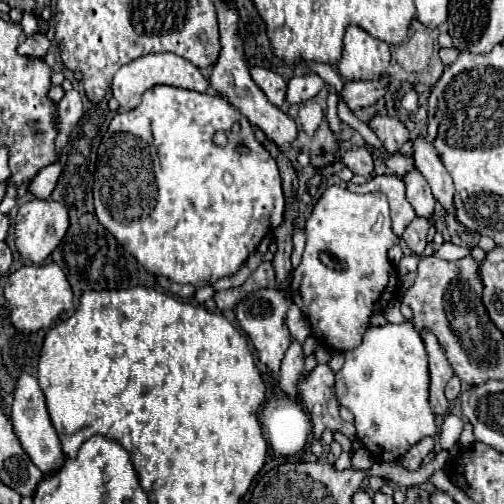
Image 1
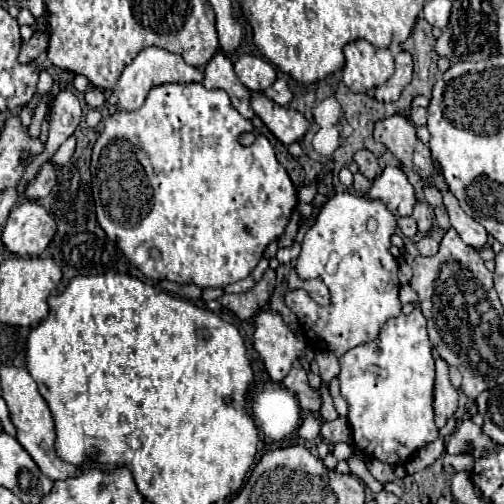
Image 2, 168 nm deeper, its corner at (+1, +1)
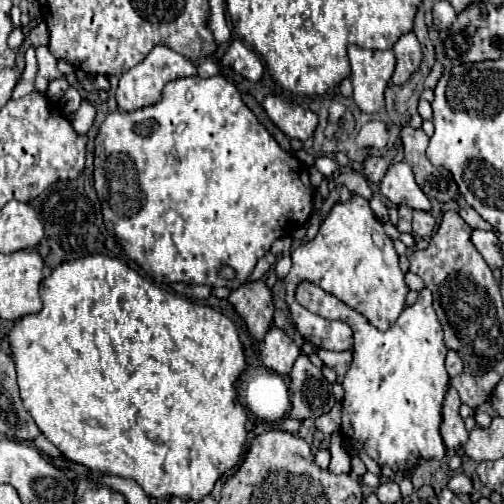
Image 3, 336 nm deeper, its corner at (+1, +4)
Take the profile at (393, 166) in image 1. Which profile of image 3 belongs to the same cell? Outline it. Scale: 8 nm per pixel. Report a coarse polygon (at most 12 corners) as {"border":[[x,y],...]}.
{"border":[[460,208],[458,214],[472,228],[492,230],[472,208]]}

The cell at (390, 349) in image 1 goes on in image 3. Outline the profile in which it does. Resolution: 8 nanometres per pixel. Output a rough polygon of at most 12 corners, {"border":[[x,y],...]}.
{"border":[[312,282],[354,330],[342,436],[378,466],[446,454],[448,350],[424,288],[386,332]]}

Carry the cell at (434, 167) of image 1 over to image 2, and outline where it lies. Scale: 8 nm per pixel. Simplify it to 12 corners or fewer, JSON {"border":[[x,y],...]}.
{"border":[[444,191],[452,227],[466,245],[482,249],[486,229],[460,209],[450,191]]}

